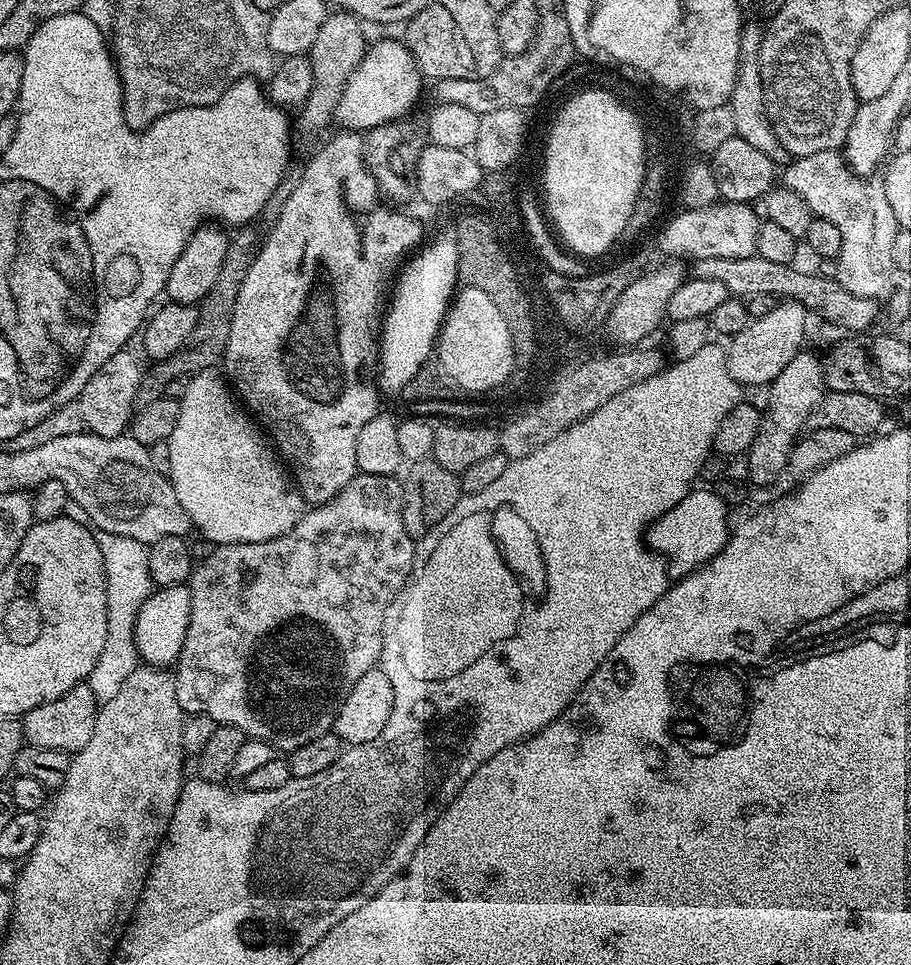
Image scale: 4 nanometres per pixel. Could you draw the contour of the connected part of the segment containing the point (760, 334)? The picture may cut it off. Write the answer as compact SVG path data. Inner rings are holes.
M796 300L777 303L764 316L749 319L748 325L726 344L726 366L730 370L730 378L742 386L769 385L805 347L804 331L808 328L808 320L808 309Z

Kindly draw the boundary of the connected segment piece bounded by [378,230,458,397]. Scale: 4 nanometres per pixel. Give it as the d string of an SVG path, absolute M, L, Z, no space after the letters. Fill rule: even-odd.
M455 231L440 232L433 238L432 244L427 244L411 257L413 260L408 265L403 265L404 273L396 284L392 305L389 308L387 305L382 320L378 341L378 368L381 368L380 376L378 372L378 388L383 395L385 392L388 396L399 397L406 382L418 374L435 346L440 325L457 290L458 242Z

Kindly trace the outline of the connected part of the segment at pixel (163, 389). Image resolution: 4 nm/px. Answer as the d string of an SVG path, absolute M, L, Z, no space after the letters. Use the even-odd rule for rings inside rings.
M240 226L231 233L226 258L222 258L218 275L206 293L206 298L202 298L199 304L195 305L198 310L198 322L194 322L194 330L190 330L186 342L182 342L182 346L178 346L178 350L174 350L170 358L149 363L141 371L136 408L150 406L150 402L158 402L158 398L167 393L168 386L174 378L191 378L197 372L215 369L223 361L226 342L230 338L230 322L234 318L234 302L238 302L238 290L242 290L242 278L246 278L246 270L252 263L254 249L258 244L258 236L256 240L252 230L251 227Z

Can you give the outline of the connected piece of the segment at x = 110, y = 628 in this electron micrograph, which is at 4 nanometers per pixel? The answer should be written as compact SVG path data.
M97 531L95 537L104 559L106 646L102 646L102 654L98 654L98 662L94 662L94 670L90 670L86 683L96 701L103 702L114 698L114 694L118 694L118 690L126 686L126 678L130 678L130 674L138 666L134 622L138 618L142 602L146 602L146 598L152 595L154 585L148 569L146 545L134 538L122 538L122 534Z

